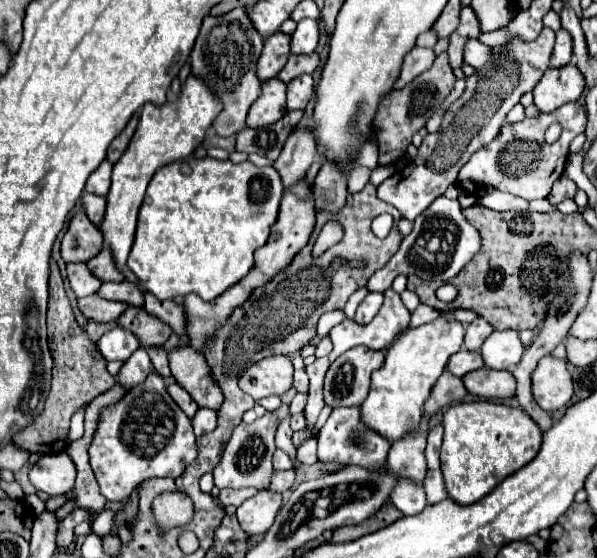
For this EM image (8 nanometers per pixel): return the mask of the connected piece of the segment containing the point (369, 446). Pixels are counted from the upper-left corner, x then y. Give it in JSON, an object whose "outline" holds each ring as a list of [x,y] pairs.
{"outline":[[[346,407],[346,409],[334,409],[324,423],[324,427],[318,431],[318,459],[320,461],[336,461],[342,465],[360,465],[370,471],[378,471],[386,467],[386,455],[390,449],[390,441],[382,437],[380,433],[374,433],[374,429],[366,429],[360,419],[360,407]]]}

